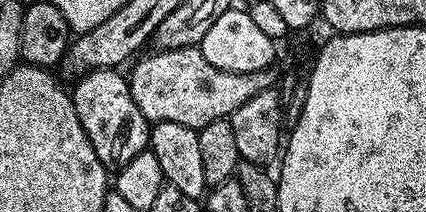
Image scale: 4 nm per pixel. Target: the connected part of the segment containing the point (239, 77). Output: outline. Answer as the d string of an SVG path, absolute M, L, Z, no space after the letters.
M199 46L156 50L149 58L143 58L130 73L130 85L138 108L152 124L174 120L176 124L186 124L199 131L219 118L231 119L232 113L242 108L250 96L271 90L278 82L271 69L249 74L222 72L222 68L214 68L214 64L202 56Z

